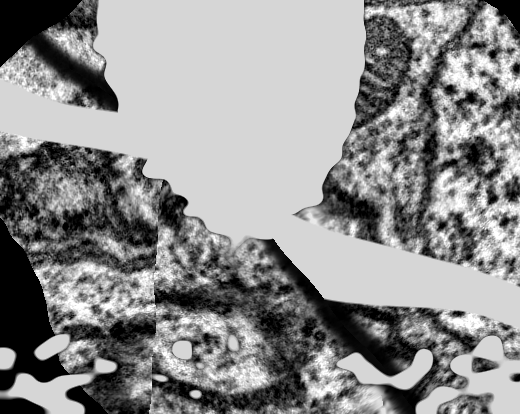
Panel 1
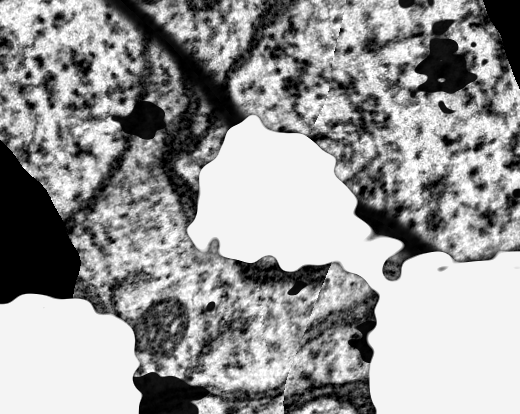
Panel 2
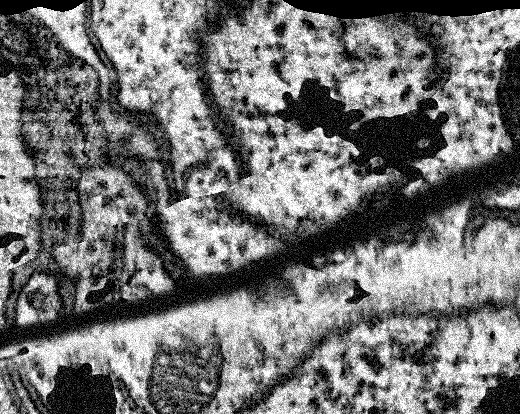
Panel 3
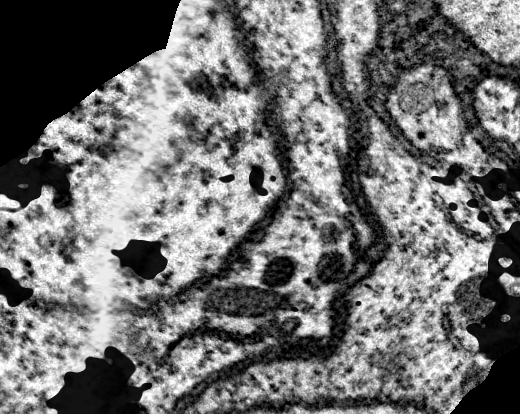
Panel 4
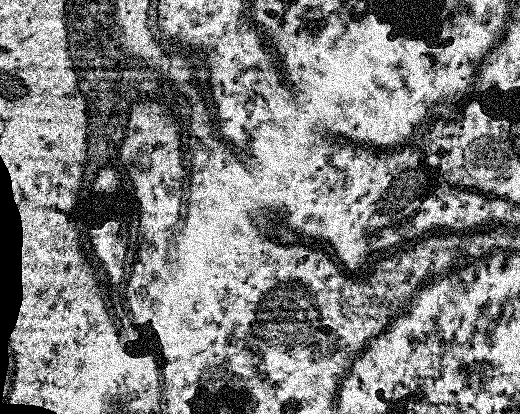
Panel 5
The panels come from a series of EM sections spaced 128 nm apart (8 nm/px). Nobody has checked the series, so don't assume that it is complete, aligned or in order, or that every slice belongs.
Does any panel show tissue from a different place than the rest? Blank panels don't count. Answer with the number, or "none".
none

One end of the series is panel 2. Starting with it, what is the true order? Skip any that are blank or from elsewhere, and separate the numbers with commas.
2, 4, 5, 3, 1

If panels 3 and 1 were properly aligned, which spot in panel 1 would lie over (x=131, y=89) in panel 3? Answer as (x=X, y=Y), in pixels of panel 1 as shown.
(x=89, y=249)

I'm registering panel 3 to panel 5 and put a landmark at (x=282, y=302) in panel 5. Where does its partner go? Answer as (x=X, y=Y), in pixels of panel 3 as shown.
(x=182, y=362)

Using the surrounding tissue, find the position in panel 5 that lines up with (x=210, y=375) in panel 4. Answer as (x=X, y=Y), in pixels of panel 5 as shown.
(x=462, y=231)

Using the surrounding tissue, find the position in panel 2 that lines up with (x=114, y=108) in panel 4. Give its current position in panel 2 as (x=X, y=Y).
(x=484, y=90)

